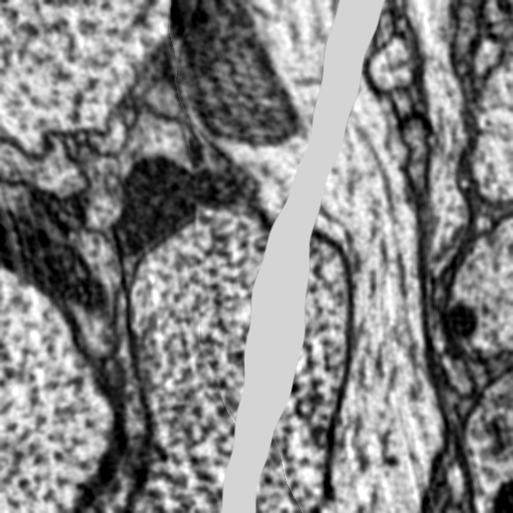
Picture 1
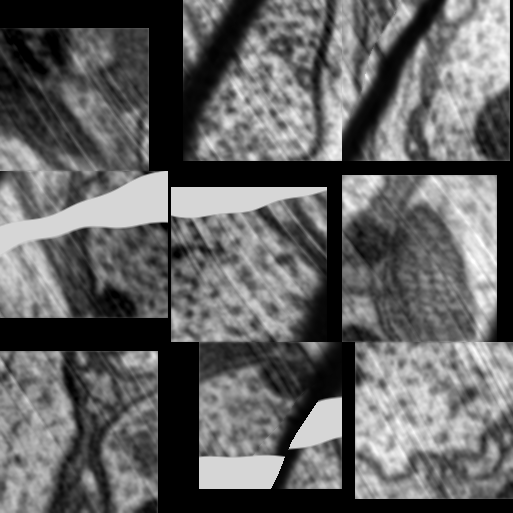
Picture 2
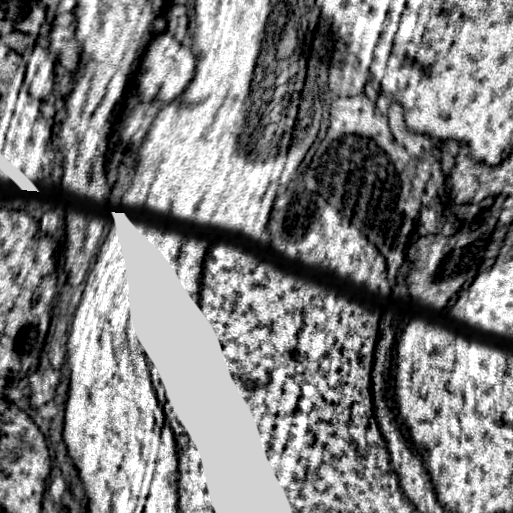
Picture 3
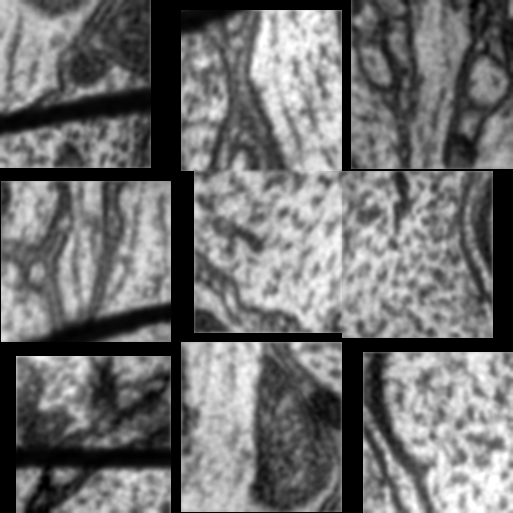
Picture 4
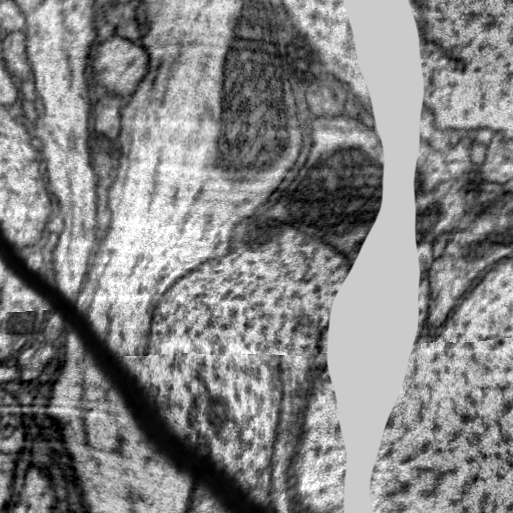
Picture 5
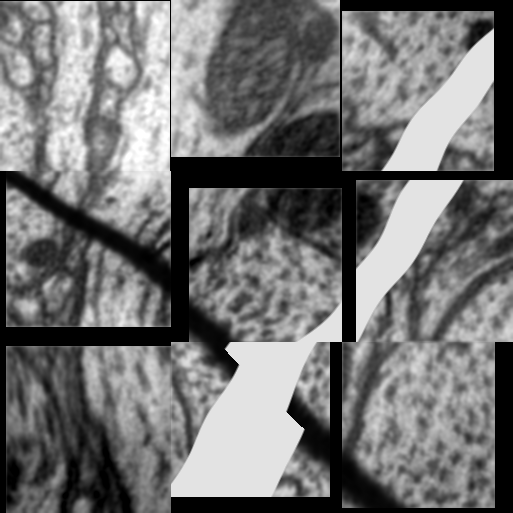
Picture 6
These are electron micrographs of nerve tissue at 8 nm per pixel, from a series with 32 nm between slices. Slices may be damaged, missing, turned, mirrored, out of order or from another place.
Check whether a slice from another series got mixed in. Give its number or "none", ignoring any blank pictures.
none

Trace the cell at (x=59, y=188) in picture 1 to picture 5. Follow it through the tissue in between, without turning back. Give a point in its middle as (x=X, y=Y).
(x=505, y=160)

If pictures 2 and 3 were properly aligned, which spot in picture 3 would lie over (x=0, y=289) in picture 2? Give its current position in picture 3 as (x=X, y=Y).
(x=125, y=325)

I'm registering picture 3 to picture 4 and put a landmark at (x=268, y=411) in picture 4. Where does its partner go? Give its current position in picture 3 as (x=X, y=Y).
(x=268, y=51)

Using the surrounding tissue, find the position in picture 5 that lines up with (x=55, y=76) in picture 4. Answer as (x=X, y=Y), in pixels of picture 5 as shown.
(x=222, y=243)

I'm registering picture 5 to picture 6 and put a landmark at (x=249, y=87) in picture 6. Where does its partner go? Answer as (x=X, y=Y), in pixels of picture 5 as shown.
(x=258, y=106)

